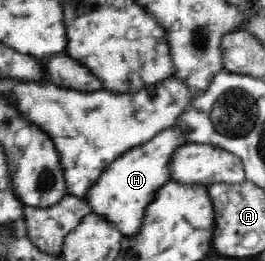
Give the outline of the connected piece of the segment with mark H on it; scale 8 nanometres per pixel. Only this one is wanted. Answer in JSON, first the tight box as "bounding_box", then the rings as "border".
{"bounding_box":[84,127,187,238],"border":[[[169,127],[159,132],[145,144],[125,152],[112,163],[95,187],[84,197],[92,211],[112,223],[123,238],[137,238],[146,220],[147,206],[155,200],[155,192],[172,181],[172,163],[176,151],[187,144],[181,127]]]}

